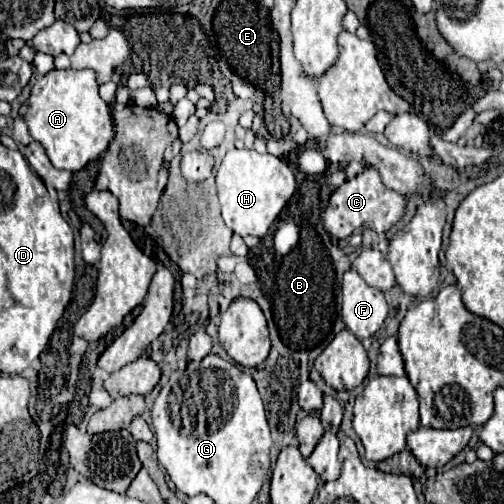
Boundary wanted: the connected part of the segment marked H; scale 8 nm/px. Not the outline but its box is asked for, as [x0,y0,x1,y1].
[216,149,296,237]

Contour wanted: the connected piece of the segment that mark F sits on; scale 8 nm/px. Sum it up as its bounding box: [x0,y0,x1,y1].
[340,271,388,339]

